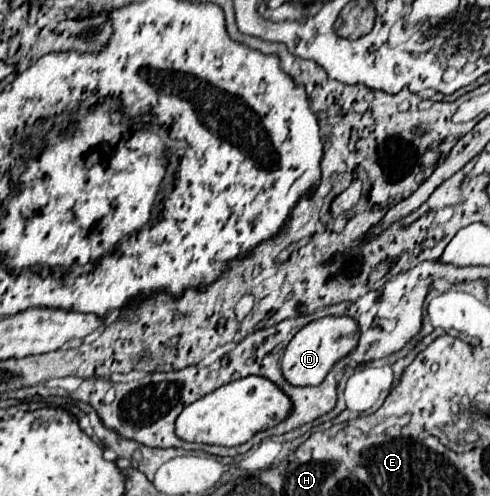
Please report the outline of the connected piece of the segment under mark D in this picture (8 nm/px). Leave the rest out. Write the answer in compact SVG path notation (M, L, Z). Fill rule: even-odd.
M320 317L310 321L306 327L302 327L294 339L288 343L284 355L282 355L282 373L290 385L306 387L306 385L320 385L328 371L346 355L350 355L360 341L360 327L352 317Z

